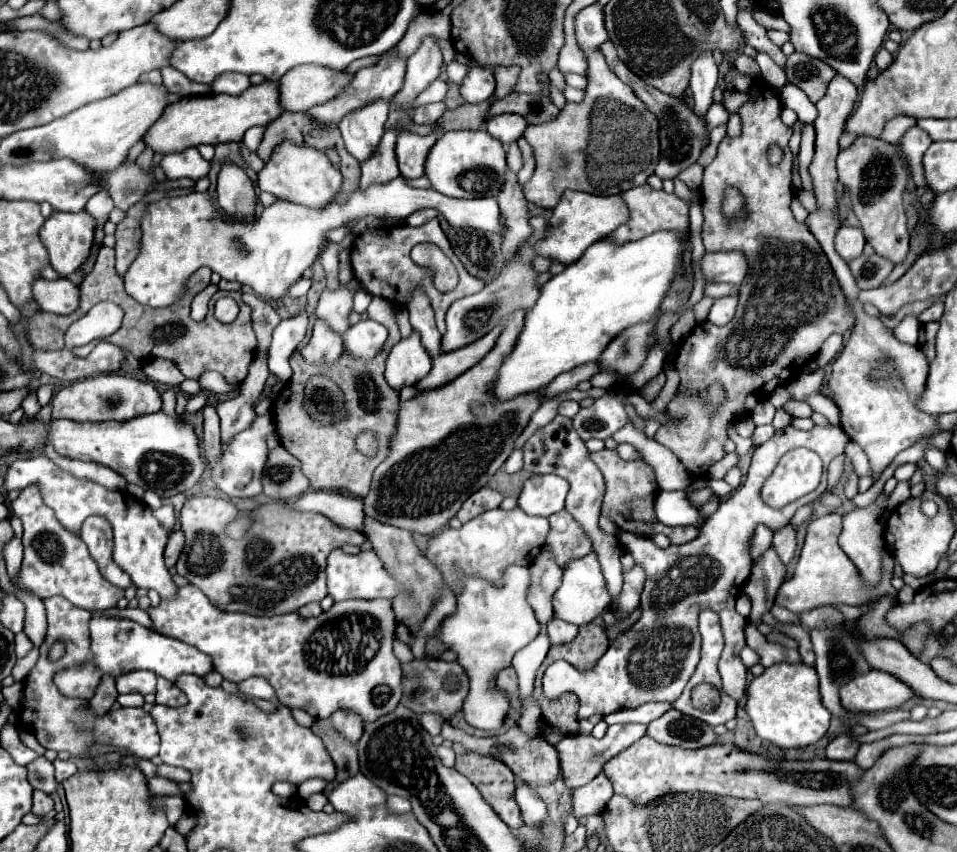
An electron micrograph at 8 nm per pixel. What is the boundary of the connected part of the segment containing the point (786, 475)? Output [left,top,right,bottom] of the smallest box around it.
[761,449,821,509]

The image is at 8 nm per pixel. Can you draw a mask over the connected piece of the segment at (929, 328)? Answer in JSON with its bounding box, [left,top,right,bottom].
[917,323,939,363]

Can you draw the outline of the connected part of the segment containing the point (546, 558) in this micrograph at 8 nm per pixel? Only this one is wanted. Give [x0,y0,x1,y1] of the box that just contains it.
[527,547,563,623]

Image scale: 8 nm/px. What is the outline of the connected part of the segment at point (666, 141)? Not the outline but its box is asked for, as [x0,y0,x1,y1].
[601,41,705,179]

